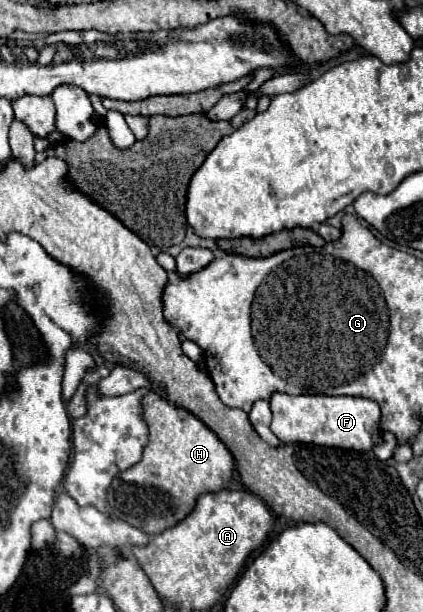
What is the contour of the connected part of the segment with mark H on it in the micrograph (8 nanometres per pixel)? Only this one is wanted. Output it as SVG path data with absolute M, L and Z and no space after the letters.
M153 389L143 399L143 417L149 425L149 443L143 459L113 479L109 511L147 535L157 535L183 521L201 495L223 491L233 477L235 459L197 415L169 403Z

